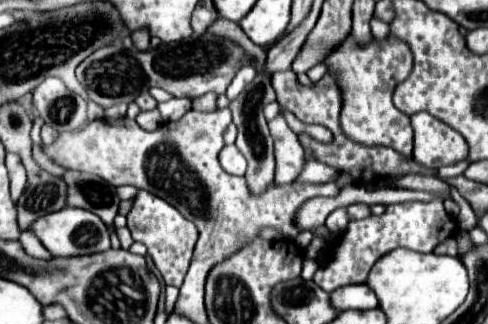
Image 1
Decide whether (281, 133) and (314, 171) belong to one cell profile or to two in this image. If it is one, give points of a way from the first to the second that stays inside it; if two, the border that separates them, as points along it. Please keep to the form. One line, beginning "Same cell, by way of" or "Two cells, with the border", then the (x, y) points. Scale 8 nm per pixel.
Two cells, with the border (296, 181), (298, 179), (298, 176), (302, 173), (305, 164), (305, 149)

